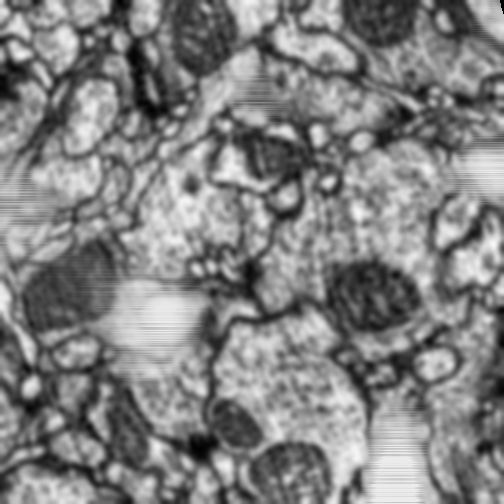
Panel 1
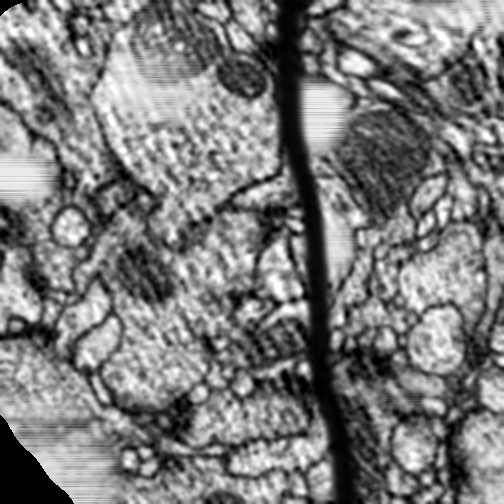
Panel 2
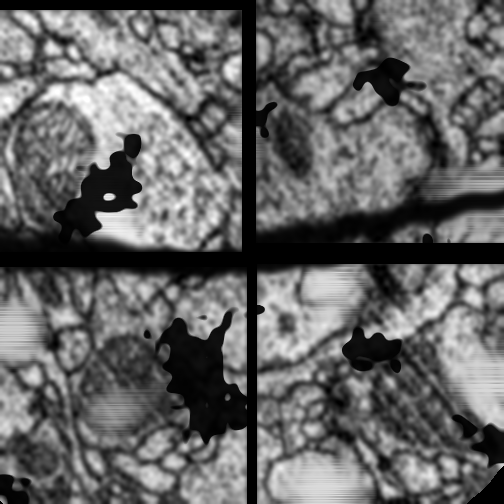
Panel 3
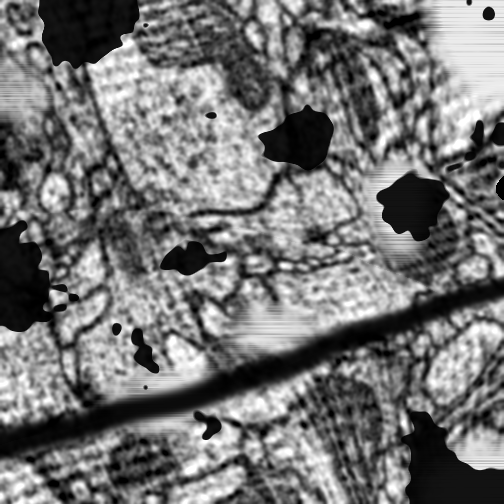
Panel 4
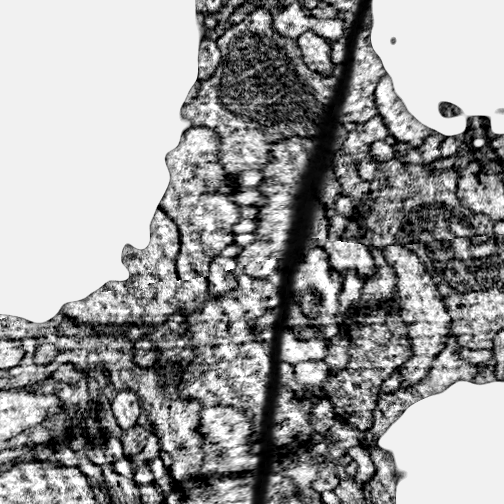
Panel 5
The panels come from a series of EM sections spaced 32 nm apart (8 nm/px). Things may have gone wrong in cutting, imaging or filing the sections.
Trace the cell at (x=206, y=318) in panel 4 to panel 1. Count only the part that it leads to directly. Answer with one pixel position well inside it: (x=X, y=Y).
(x=288, y=195)

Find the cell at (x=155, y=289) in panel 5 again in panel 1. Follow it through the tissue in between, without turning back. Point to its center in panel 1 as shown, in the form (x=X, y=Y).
(x=289, y=408)

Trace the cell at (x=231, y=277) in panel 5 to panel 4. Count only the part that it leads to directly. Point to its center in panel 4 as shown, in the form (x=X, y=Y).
(x=310, y=207)

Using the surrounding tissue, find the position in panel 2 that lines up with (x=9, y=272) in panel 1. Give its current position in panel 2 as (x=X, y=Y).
(x=456, y=160)

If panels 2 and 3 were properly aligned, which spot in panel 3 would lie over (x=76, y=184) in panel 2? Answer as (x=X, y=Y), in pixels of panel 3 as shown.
(x=199, y=74)

